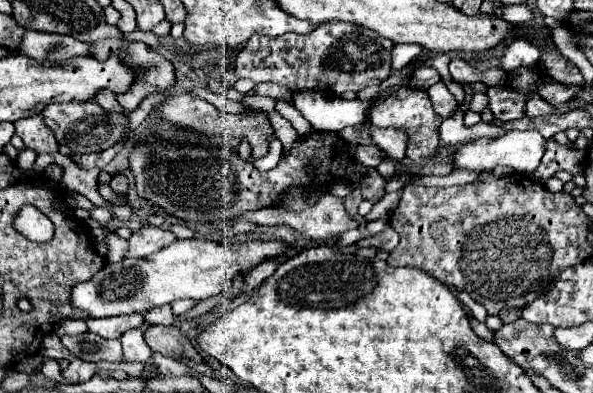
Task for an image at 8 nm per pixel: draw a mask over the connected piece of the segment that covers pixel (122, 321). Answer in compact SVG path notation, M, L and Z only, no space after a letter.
M134 313L126 317L108 317L108 319L88 319L88 331L96 333L104 339L120 339L120 335L132 327L140 327L144 321L144 313Z

